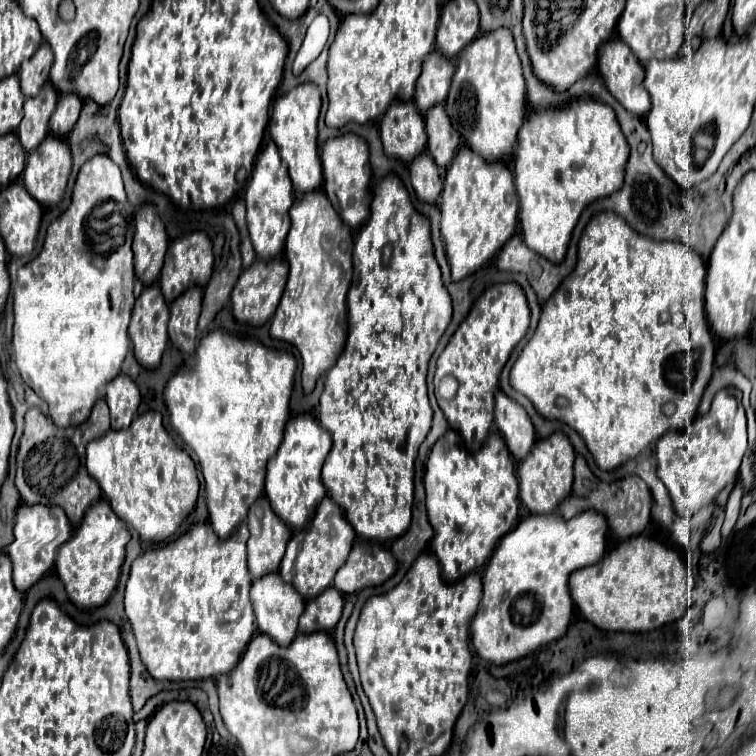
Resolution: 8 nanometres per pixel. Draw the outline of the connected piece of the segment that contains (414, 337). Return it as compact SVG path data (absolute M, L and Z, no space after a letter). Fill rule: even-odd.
M389 175L389 177L381 179L373 187L373 201L371 201L369 207L371 207L371 215L369 215L367 223L355 233L353 283L351 283L351 289L349 289L349 295L347 295L347 303L349 303L349 335L347 335L347 341L345 341L345 347L343 347L341 355L337 357L335 365L329 369L329 373L325 377L325 389L323 389L319 399L319 423L331 435L331 441L333 441L331 451L329 451L329 455L325 459L325 465L323 465L321 479L323 479L323 485L325 485L327 493L345 511L347 521L353 525L353 529L357 529L357 535L361 535L361 537L365 537L369 541L389 541L389 539L401 537L409 529L409 523L411 523L413 463L415 463L417 451L419 451L421 443L425 441L425 437L427 437L427 433L431 429L431 421L433 421L433 409L429 405L427 383L425 383L427 365L429 365L429 359L431 359L441 335L445 333L447 325L451 323L453 309L451 309L451 297L449 297L449 293L447 293L447 289L443 287L443 281L441 281L441 269L439 269L439 265L435 261L435 255L433 255L429 219L425 219L423 215L419 215L413 209L411 201L409 201L409 193L407 193L405 185L401 183L401 179L395 177L395 175ZM387 245L393 249L393 255L391 255L391 263L383 265L381 263L381 253L383 253L383 247L387 247Z

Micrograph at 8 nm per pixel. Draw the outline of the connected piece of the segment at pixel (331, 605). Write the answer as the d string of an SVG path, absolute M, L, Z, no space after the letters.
M329 587L313 601L307 601L305 611L299 619L299 633L333 631L341 619L343 601L343 595L335 587Z

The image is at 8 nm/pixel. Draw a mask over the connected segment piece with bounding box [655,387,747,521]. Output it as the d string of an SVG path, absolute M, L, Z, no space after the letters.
M727 387L723 391L719 391L713 399L711 411L703 417L697 417L693 427L689 431L683 433L665 433L657 445L655 445L655 457L657 457L657 475L663 481L663 485L669 491L669 497L673 501L675 511L689 521L701 507L709 505L715 501L715 497L719 495L719 491L723 491L731 481L737 479L739 473L739 465L741 459L747 451L747 419L745 419L745 409L741 403L741 395L739 391L735 391L733 387Z

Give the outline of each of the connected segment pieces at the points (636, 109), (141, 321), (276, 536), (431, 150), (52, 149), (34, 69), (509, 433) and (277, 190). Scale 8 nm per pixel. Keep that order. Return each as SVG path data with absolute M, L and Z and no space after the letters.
M621 39L607 41L599 51L599 73L609 93L633 115L643 117L651 109L651 99L643 87L645 69Z
M157 285L145 287L141 297L135 301L131 315L131 341L133 353L141 367L157 369L161 355L167 347L167 321L169 307L161 297Z
M265 495L251 505L247 527L251 533L247 541L247 563L249 575L255 581L257 577L279 569L291 529L273 513Z
M435 105L433 109L429 109L429 113L425 115L425 129L429 137L427 153L437 167L449 167L449 161L453 161L453 153L457 153L459 149L461 137L453 129L443 105Z
M49 135L37 151L29 153L23 171L25 189L45 207L61 203L71 173L71 151L67 143Z
M41 43L37 53L21 65L19 79L21 79L21 89L23 89L25 97L35 97L41 91L41 87L49 79L51 63L53 63L51 47L47 43Z
M497 391L495 395L495 425L505 439L509 453L517 461L525 459L529 449L533 447L535 429L525 409L513 399L509 399L503 391Z
M269 141L261 153L257 155L257 163L253 169L253 175L249 179L249 187L245 193L245 205L247 205L247 227L249 237L253 243L253 249L259 259L271 261L273 257L279 257L283 253L285 237L289 233L289 209L293 205L293 185L287 175L287 169L281 165L277 147L273 141Z

